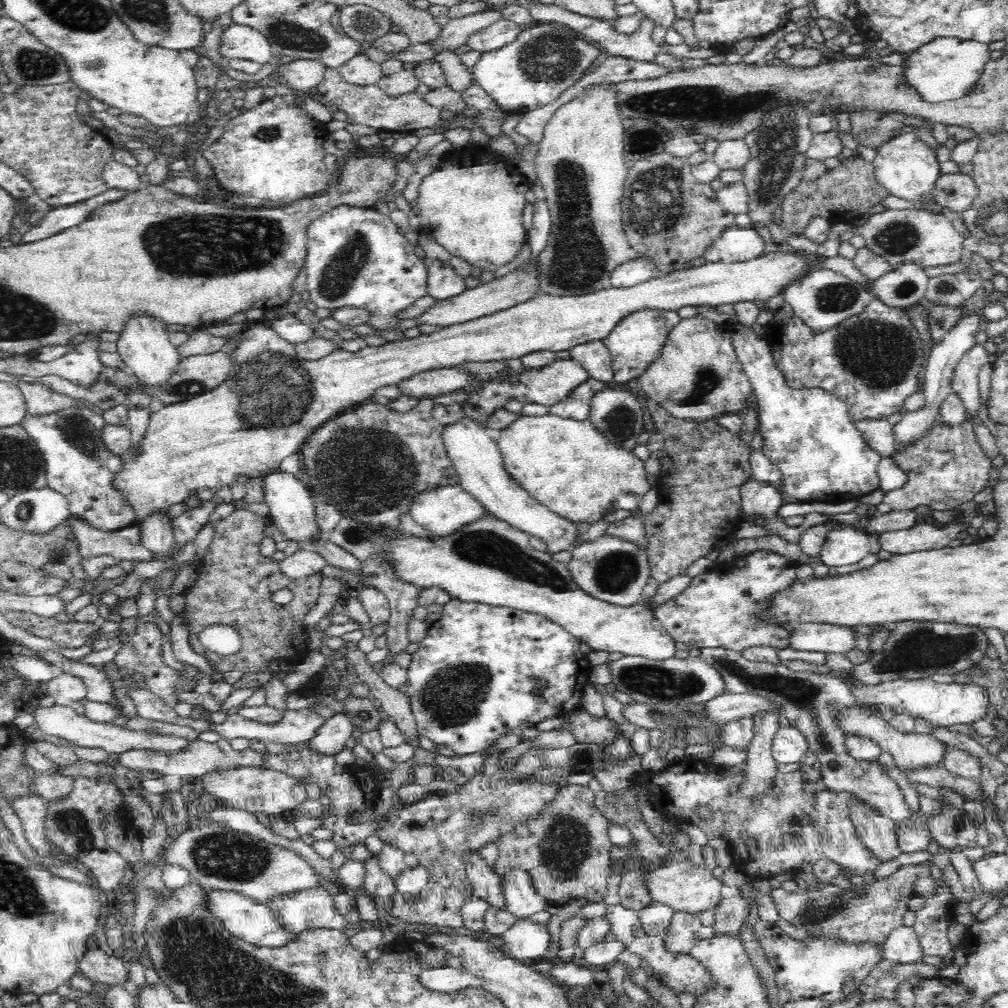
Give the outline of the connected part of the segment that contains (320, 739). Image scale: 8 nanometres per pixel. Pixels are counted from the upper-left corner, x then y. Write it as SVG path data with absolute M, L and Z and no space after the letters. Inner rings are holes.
M338 713L322 723L312 735L310 741L305 743L305 749L322 756L334 756L346 750L346 742L352 735L352 718Z

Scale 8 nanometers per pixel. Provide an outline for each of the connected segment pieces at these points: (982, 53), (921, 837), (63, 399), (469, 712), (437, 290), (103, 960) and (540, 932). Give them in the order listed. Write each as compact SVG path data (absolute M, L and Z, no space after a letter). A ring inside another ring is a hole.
M954 38L935 39L917 52L908 54L905 62L907 82L927 102L944 102L962 98L978 80L990 60L989 44Z
M918 815L894 821L895 835L901 852L926 851L932 842L927 821Z
M22 380L18 382L18 386L26 397L27 412L32 417L38 418L48 416L50 413L56 414L66 408L85 408L84 404L78 402L77 399L56 394L41 384L32 384Z
M452 598L419 644L407 669L404 691L409 696L420 734L434 744L450 748L456 756L485 749L508 729L532 726L576 709L593 667L588 655L580 651L581 641L546 617Z
M434 259L427 269L425 295L434 301L447 300L466 289L464 278L455 271L449 260Z
M100 947L86 950L78 964L78 973L94 984L100 982L106 986L123 986L130 978L128 965Z
M530 920L515 922L503 932L503 949L512 958L534 964L544 959L548 946L553 941L546 924L539 924Z

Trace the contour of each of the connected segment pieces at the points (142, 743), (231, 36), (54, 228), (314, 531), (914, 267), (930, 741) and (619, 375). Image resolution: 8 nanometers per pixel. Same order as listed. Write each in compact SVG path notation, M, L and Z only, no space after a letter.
M53 705L51 707L39 707L32 712L36 724L44 734L50 736L59 736L66 740L70 740L74 746L80 748L102 748L109 756L122 756L130 750L150 750L153 753L178 754L182 750L188 750L188 746L196 739L187 739L186 737L171 736L162 733L151 734L145 730L136 731L116 725L111 722L92 722L78 711L74 711L73 707Z
M236 24L223 32L219 51L225 61L238 58L264 65L274 60L270 42L260 32Z
M115 188L89 198L88 200L77 202L75 205L53 207L48 214L45 214L36 225L22 236L18 244L28 244L28 242L38 242L45 238L50 238L55 234L60 234L63 230L78 226L84 219L87 219L100 205L120 200L128 192L120 192Z
M279 468L268 470L262 478L264 484L264 503L270 509L270 519L274 526L285 536L286 540L296 541L302 548L308 548L321 532L315 518L315 502L306 485L298 480L296 474L282 472Z
M903 262L873 281L873 294L890 308L905 310L923 302L928 286L925 266Z
M868 705L842 707L833 716L833 721L838 728L841 728L846 737L862 736L874 741L874 744L881 748L881 752L886 752L894 758L893 764L902 774L942 766L942 762L948 754L948 748L950 748L948 743L942 742L932 737L932 735L900 732L888 723L882 715L878 714L876 708L868 707Z
M639 310L619 322L603 340L612 357L614 369L612 382L627 383L634 378L637 379L644 369L656 360L665 338L668 338L668 333L680 319L677 312L670 310Z

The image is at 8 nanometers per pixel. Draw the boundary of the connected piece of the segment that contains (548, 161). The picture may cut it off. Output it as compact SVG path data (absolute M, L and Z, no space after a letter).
M604 84L584 90L576 99L555 110L544 127L536 162L536 182L542 185L552 228L546 246L537 254L535 275L539 292L556 296L580 296L612 287L610 274L623 262L637 257L622 222L624 180L628 168L624 155L624 131L612 86Z

